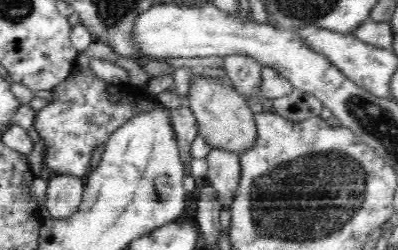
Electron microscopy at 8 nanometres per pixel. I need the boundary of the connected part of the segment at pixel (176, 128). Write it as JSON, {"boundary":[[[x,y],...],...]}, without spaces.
{"boundary":[[[189,108],[171,110],[169,115],[171,128],[175,133],[176,143],[179,147],[180,157],[184,164],[192,160],[191,143],[198,135],[198,122]]]}

